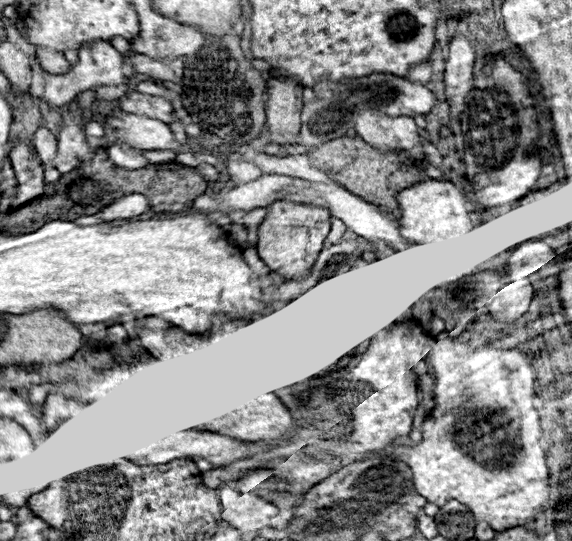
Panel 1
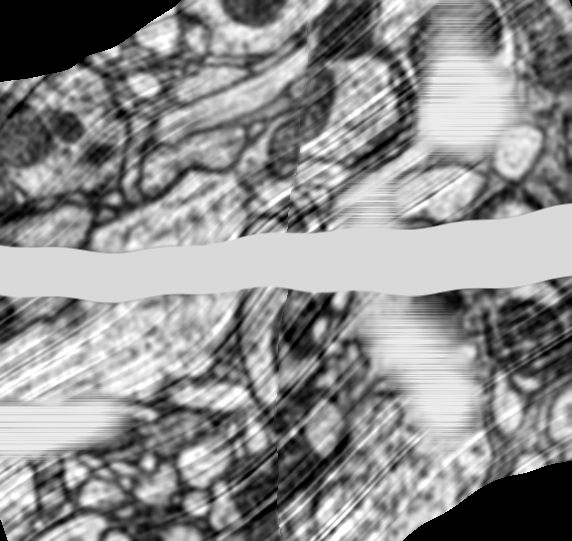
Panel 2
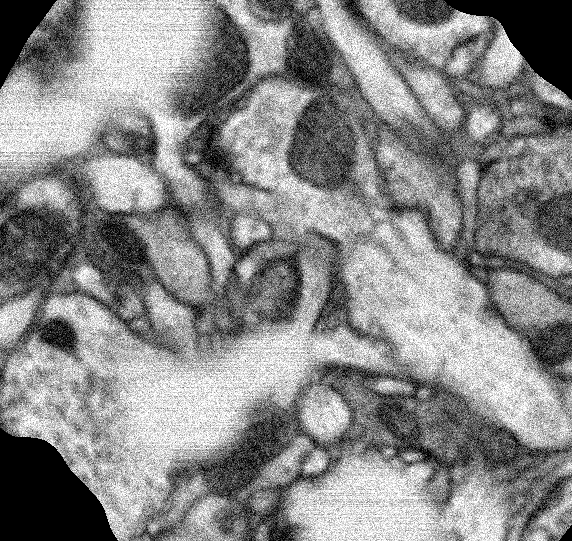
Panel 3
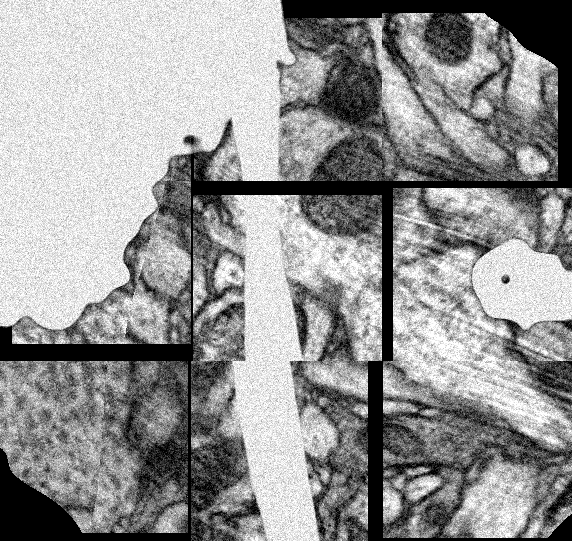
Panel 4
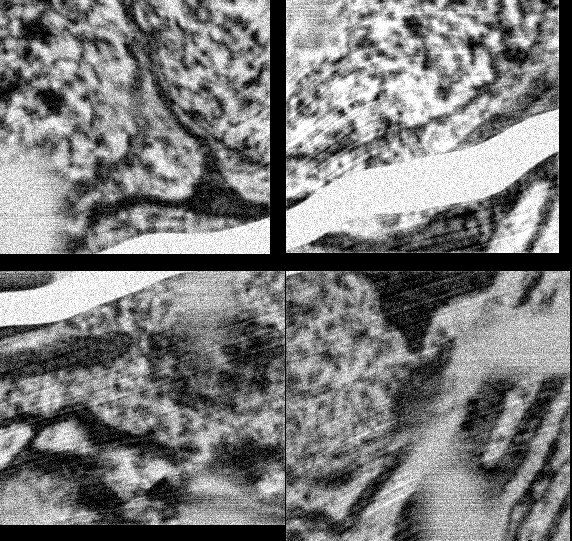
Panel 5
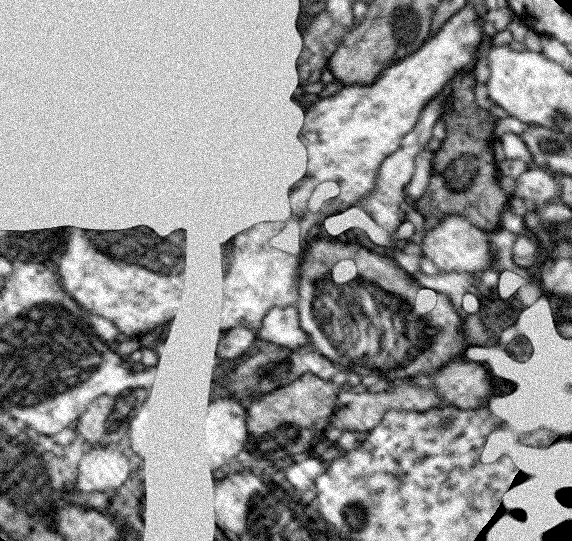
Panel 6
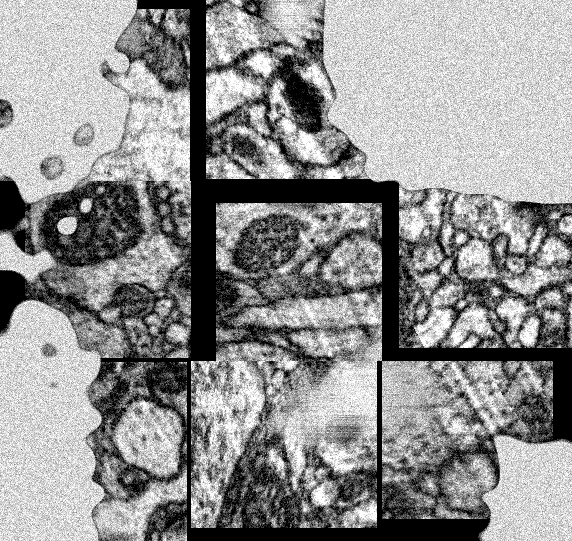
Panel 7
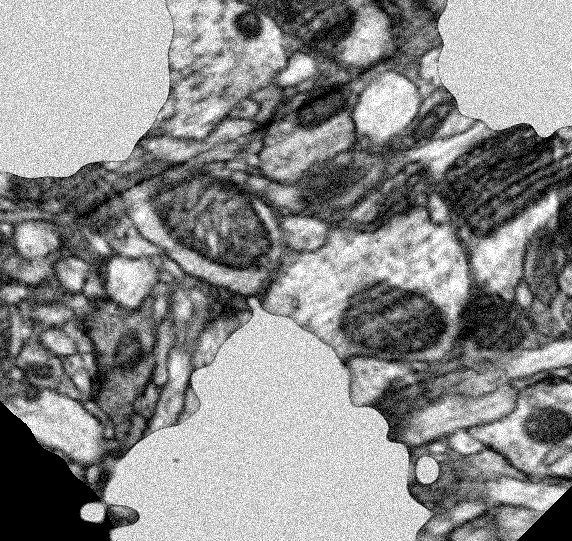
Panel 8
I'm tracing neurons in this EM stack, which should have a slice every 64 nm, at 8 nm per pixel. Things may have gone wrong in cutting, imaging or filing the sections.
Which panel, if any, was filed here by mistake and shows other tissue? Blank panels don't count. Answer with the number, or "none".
5

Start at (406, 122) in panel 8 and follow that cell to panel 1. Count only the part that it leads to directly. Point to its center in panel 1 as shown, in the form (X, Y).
(433, 215)

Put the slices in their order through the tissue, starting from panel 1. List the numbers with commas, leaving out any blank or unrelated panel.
1, 7, 2, 3, 4, 6, 8

